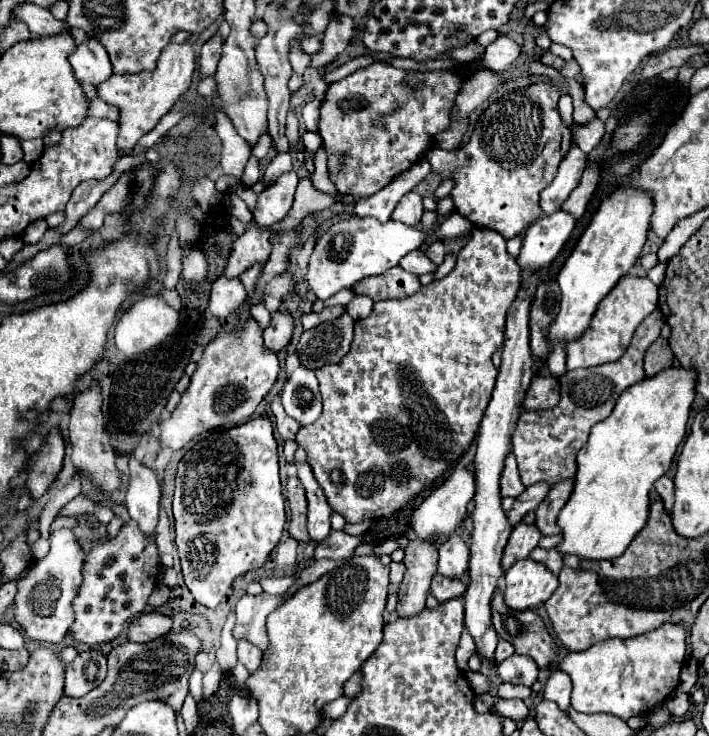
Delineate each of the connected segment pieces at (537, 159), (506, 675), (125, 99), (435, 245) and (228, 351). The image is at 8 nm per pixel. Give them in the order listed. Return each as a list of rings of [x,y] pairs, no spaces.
[[[536,82],[526,88],[514,90],[500,100],[492,102],[476,122],[476,128],[470,136],[470,140],[452,150],[430,150],[426,154],[432,172],[440,174],[442,180],[452,178],[454,188],[450,192],[454,200],[454,208],[460,216],[470,220],[474,226],[490,228],[500,232],[504,238],[514,238],[522,230],[526,230],[530,224],[534,224],[538,218],[542,218],[540,212],[540,192],[548,186],[548,182],[554,180],[558,164],[566,156],[566,152],[572,146],[572,132],[570,128],[562,122],[560,112],[558,112],[558,100],[564,94],[558,86],[550,82]]]
[[[512,654],[504,662],[498,662],[496,670],[504,682],[524,684],[524,686],[532,686],[538,680],[540,672],[530,656],[520,656],[520,654]]]
[[[192,40],[184,44],[168,44],[160,56],[160,64],[156,72],[140,72],[140,74],[114,74],[102,84],[96,86],[98,98],[106,104],[112,104],[120,110],[120,130],[118,130],[118,150],[128,156],[136,142],[150,132],[160,118],[182,98],[182,94],[190,88],[192,72],[196,68],[196,56],[192,48]]]
[[[432,242],[432,244],[428,244],[426,246],[426,256],[434,262],[434,264],[442,264],[444,262],[444,256],[446,256],[446,252],[444,252],[444,244],[442,242]]]
[[[254,318],[246,320],[244,328],[236,332],[236,336],[232,336],[232,332],[216,336],[206,346],[204,356],[200,358],[198,368],[192,374],[192,382],[182,394],[182,402],[176,406],[168,420],[160,422],[160,448],[180,450],[204,432],[226,430],[248,422],[256,406],[274,386],[278,372],[278,358],[274,352],[264,352],[262,330]]]

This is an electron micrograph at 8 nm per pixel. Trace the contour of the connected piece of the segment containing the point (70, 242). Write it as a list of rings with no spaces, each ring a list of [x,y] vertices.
[[[78,226],[78,228],[70,230],[70,232],[62,238],[62,244],[66,244],[66,246],[76,246],[76,244],[84,242],[88,236],[90,236],[90,230],[84,230],[84,228]]]

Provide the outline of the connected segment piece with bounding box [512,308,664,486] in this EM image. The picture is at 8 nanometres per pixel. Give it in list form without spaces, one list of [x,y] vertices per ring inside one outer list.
[[[656,308],[640,328],[636,328],[630,346],[626,348],[620,360],[594,366],[594,368],[578,368],[568,370],[558,378],[560,382],[560,402],[550,410],[522,412],[512,434],[512,454],[518,462],[520,480],[524,486],[532,486],[536,482],[546,482],[550,486],[560,480],[576,476],[576,454],[588,442],[590,428],[600,420],[608,418],[618,396],[630,388],[632,384],[644,378],[644,352],[646,348],[660,336],[660,328],[664,324],[664,316],[660,308]]]

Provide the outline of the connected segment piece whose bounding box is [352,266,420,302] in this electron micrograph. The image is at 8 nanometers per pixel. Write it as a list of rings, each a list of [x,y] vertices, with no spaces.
[[[400,266],[392,268],[392,272],[384,272],[384,276],[372,276],[358,282],[354,288],[354,294],[370,296],[374,302],[378,300],[390,300],[390,298],[408,298],[410,294],[420,290],[418,276],[412,276],[410,272],[404,272]]]

